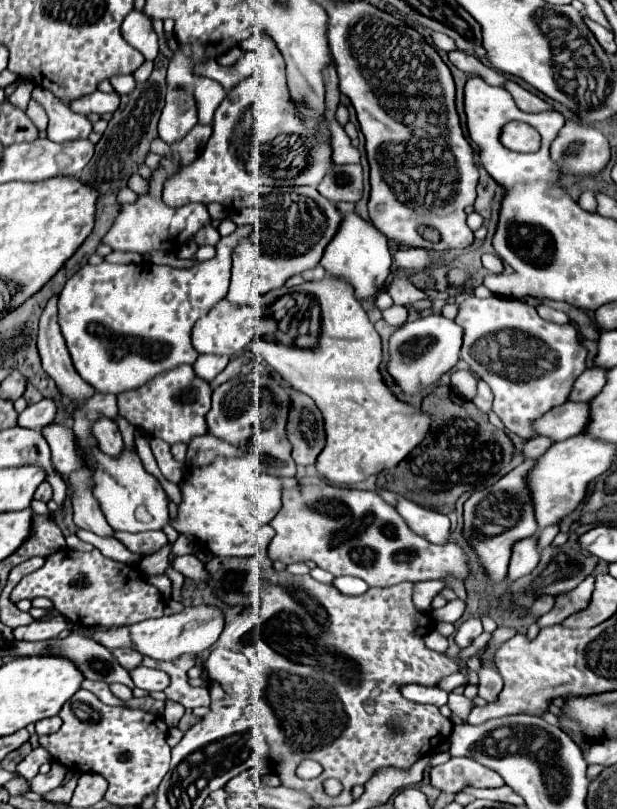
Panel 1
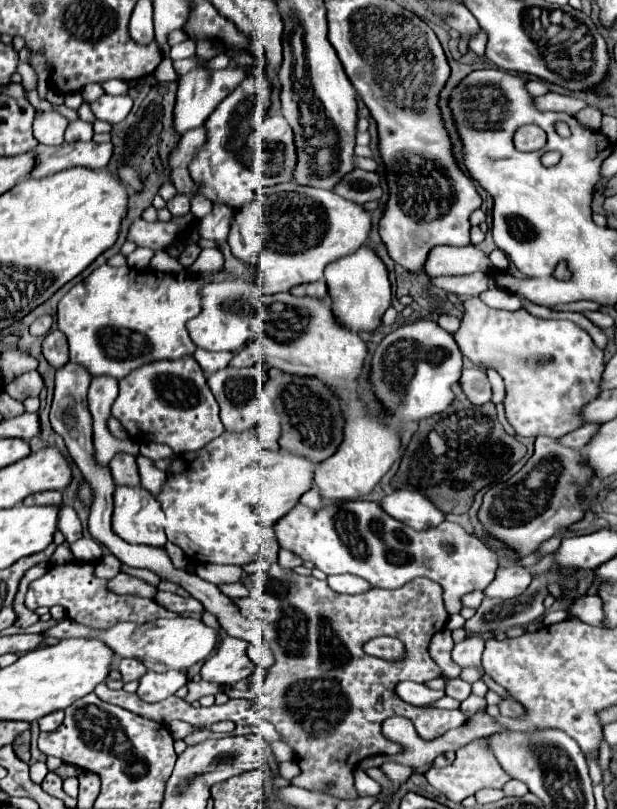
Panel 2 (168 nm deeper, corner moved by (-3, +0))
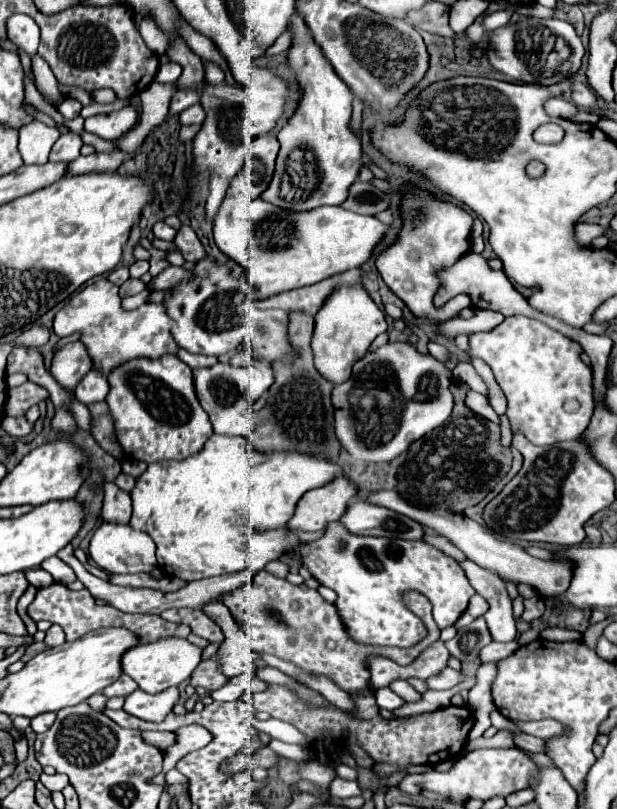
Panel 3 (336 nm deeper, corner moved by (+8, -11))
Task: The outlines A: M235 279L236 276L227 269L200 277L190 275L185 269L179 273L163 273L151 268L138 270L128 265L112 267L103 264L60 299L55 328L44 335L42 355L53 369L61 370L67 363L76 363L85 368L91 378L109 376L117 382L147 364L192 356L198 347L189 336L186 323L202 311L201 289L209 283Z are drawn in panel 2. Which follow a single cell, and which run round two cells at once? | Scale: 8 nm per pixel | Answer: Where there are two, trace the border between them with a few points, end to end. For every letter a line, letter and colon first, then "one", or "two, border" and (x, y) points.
A: two, border (54, 328), (57, 328), (67, 340), (70, 362)

